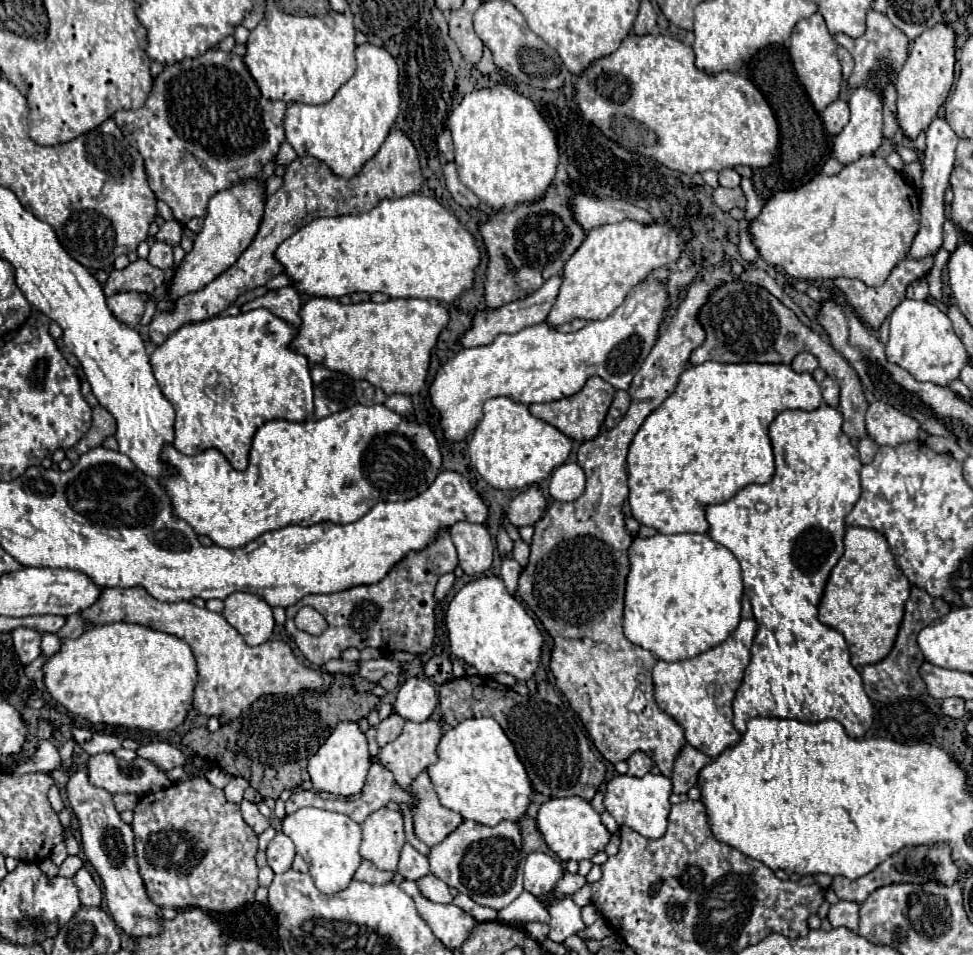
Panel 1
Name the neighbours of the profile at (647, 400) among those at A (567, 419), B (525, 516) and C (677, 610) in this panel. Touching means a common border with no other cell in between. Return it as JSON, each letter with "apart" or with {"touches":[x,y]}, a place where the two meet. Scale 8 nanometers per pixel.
{"A":{"touches":[592,438]},"B":{"touches":[541,516]},"C":{"touches":[624,593]}}

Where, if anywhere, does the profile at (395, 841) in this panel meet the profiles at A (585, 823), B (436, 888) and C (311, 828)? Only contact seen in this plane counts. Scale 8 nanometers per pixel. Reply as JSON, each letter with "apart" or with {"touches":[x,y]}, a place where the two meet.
{"A":"apart","B":"apart","C":{"touches":[360,842]}}

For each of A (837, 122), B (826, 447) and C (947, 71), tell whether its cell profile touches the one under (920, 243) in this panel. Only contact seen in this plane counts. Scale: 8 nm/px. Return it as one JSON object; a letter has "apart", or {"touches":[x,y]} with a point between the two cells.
{"A":"apart","B":"apart","C":{"touches":[930,123]}}

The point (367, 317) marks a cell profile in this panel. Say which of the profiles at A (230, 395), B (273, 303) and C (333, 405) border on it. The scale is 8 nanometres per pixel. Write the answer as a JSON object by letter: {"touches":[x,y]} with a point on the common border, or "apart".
{"A":{"touches":[297,350]},"B":{"touches":[300,313]},"C":{"touches":[334,370]}}

